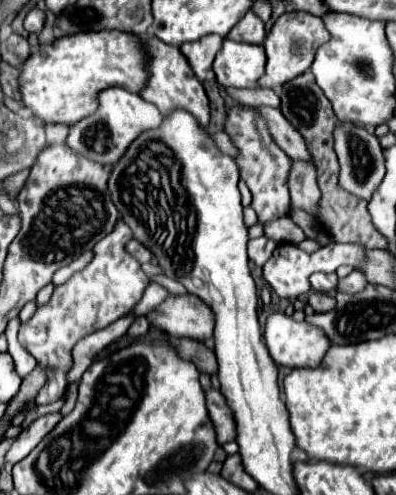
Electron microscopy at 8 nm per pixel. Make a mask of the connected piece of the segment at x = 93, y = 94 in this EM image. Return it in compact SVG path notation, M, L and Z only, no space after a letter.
M89 31L79 35L65 35L49 45L41 45L35 53L31 53L27 63L23 63L21 67L21 75L19 75L21 103L33 113L35 119L43 123L73 125L97 109L97 93L101 89L121 87L131 93L137 93L147 83L145 55L139 45L141 43L135 35L121 31Z

